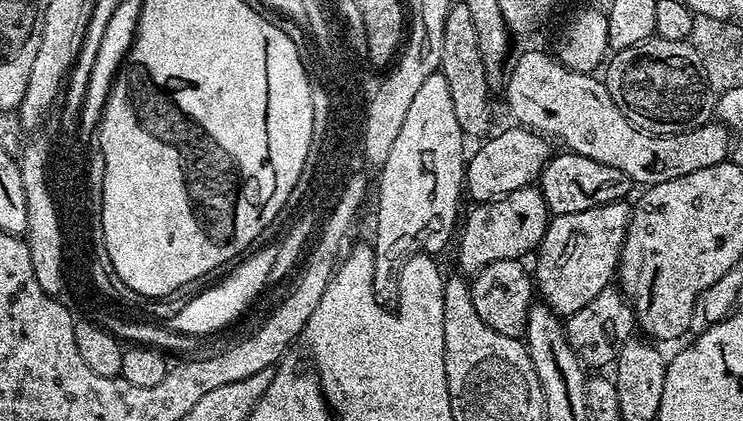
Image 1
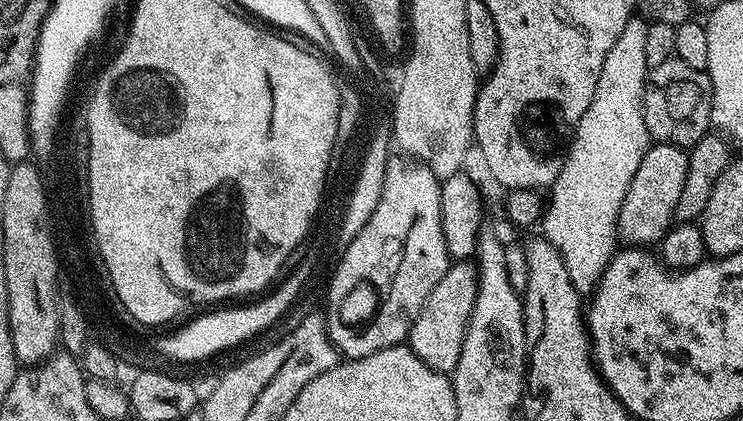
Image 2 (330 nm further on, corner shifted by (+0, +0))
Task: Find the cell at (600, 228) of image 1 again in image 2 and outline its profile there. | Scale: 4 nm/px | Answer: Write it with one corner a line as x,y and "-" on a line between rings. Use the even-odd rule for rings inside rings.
653,143
634,174
616,223
617,237
628,246
652,246
663,240
676,220
678,197
686,182
688,152
673,144
-
625,240
625,241
624,241
-
653,243
653,244
652,244
-
652,244
652,245
648,245

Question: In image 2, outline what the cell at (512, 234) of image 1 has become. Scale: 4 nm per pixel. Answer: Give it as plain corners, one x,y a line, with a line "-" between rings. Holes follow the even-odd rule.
468,260
449,263
446,274
430,290
430,298
422,306
414,326
406,341
409,348
426,366
435,372
450,374
458,366
458,358
462,354
462,342
470,322
470,314
474,310
476,297
476,265

